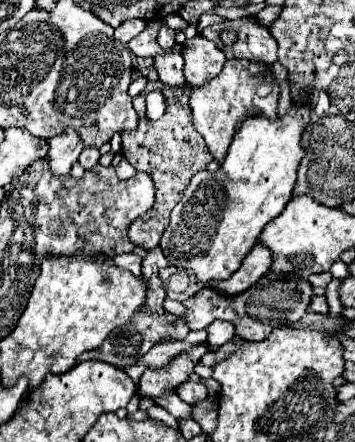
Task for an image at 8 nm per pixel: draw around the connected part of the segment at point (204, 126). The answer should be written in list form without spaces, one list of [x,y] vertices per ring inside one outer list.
[[[227,60],[223,70],[203,86],[191,86],[189,106],[193,112],[193,126],[203,136],[209,152],[215,160],[223,162],[227,148],[243,124],[245,116],[277,118],[279,82],[269,72],[267,64],[255,64],[247,60]]]

